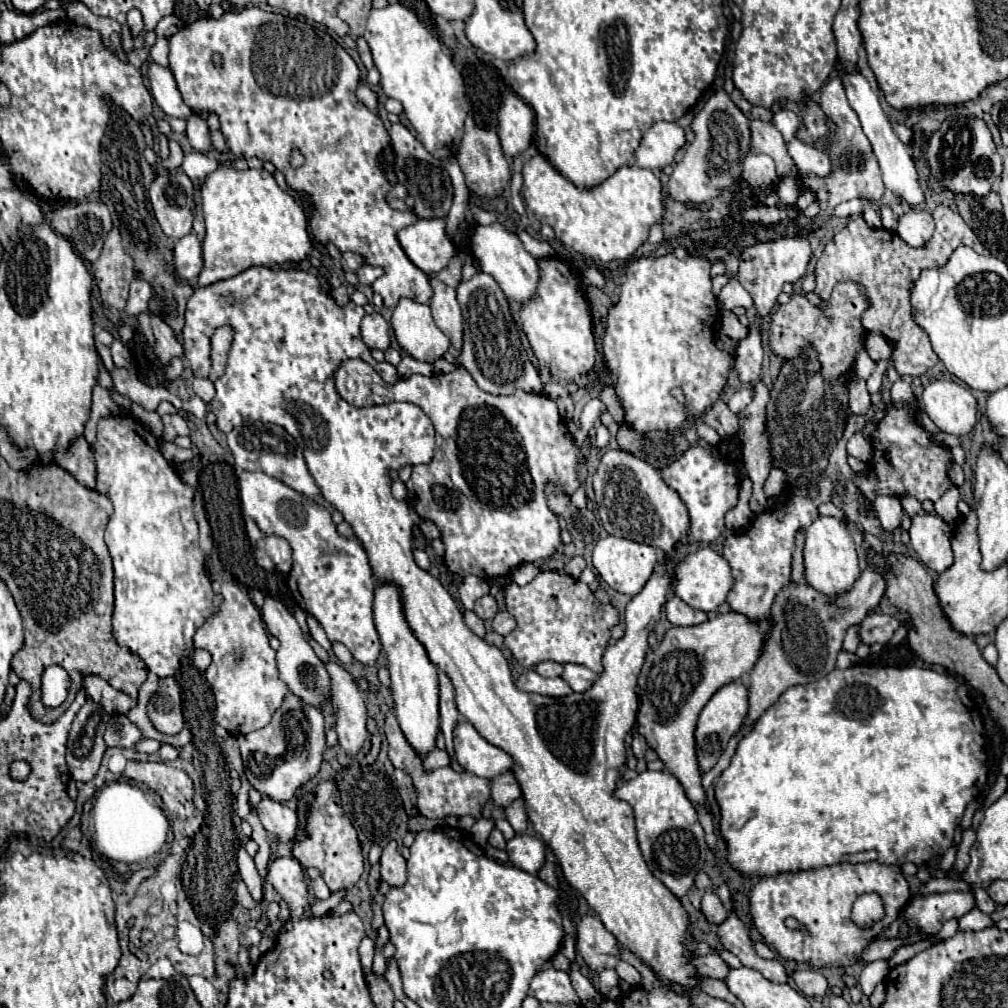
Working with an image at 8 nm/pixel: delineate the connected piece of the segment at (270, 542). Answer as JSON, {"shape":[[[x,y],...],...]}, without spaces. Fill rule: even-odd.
{"shape":[[[267,535],[265,537],[265,551],[269,553],[269,557],[275,561],[277,569],[287,575],[291,571],[291,565],[293,565],[293,559],[291,559],[291,545],[287,539],[283,537],[277,537],[277,535]]]}

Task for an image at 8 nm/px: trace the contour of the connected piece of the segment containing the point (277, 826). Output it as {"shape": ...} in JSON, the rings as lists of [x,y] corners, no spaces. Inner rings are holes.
{"shape":[[[261,797],[261,801],[255,805],[255,813],[261,819],[263,827],[271,833],[277,835],[281,843],[293,841],[297,833],[297,813],[293,807],[277,803],[269,797]]]}

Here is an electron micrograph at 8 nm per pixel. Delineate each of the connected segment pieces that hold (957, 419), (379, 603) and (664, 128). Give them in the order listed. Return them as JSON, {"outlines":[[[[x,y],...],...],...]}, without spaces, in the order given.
{"outlines":[[[[933,381],[923,389],[921,405],[929,419],[951,435],[967,435],[975,425],[977,401],[955,381]]],[[[377,585],[375,587],[375,627],[381,639],[381,645],[387,653],[387,669],[391,675],[391,697],[395,703],[395,717],[399,721],[399,727],[407,739],[407,743],[413,747],[413,751],[419,755],[419,759],[425,759],[435,749],[435,739],[439,733],[439,687],[437,687],[437,667],[429,661],[425,649],[415,639],[413,631],[405,623],[403,609],[401,609],[401,597],[397,587],[393,585]]],[[[655,123],[641,139],[635,151],[635,167],[663,169],[673,163],[679,147],[685,145],[685,131],[677,123]]]]}

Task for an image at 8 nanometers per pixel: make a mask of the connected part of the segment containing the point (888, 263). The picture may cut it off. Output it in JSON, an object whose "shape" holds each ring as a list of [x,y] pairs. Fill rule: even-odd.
{"shape":[[[937,207],[933,211],[933,219],[935,219],[935,233],[931,241],[927,241],[923,247],[911,247],[897,233],[889,229],[869,227],[865,219],[859,215],[851,219],[847,227],[833,237],[833,241],[825,247],[815,267],[815,277],[817,277],[815,293],[821,299],[829,299],[833,287],[839,281],[857,281],[867,289],[871,307],[863,317],[863,327],[869,333],[877,333],[889,341],[891,361],[901,377],[919,377],[939,361],[939,357],[931,349],[929,337],[911,319],[909,283],[917,279],[921,269],[939,267],[941,263],[945,263],[945,259],[959,245],[967,245],[977,253],[985,251],[983,243],[975,237],[975,233],[969,229],[969,225],[961,219],[959,213],[951,211],[949,207]]]}

